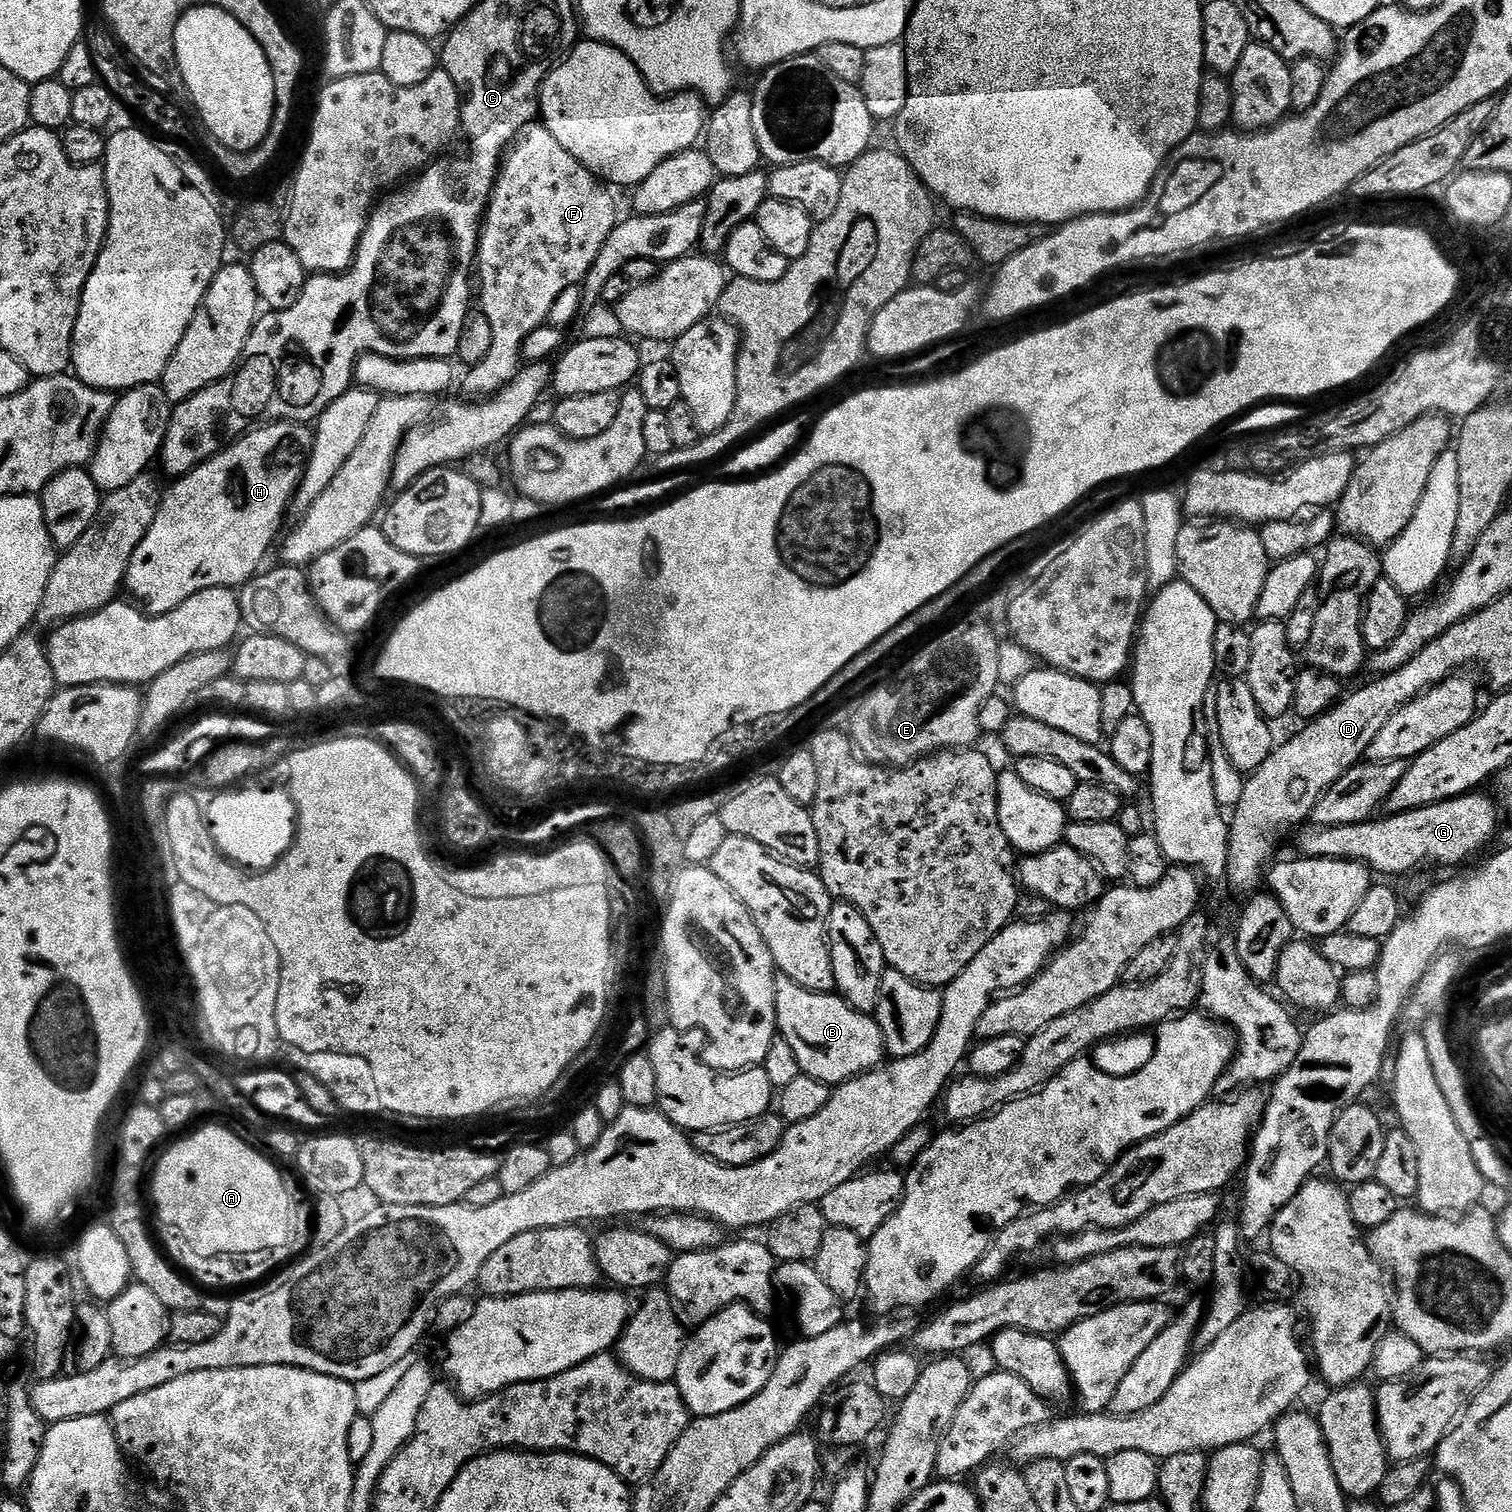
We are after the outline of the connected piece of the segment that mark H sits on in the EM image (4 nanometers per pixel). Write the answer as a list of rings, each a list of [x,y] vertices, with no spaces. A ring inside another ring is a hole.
[[[268,422],[263,426],[253,427],[244,433],[238,440],[233,440],[227,448],[217,452],[215,456],[204,461],[204,463],[192,469],[185,476],[179,477],[175,481],[176,484],[172,489],[165,491],[160,498],[158,506],[158,514],[154,518],[154,522],[150,526],[150,530],[146,534],[146,538],[142,538],[142,542],[138,546],[138,550],[134,550],[134,554],[130,558],[130,566],[128,574],[124,578],[123,587],[128,588],[128,592],[133,601],[137,605],[142,606],[143,611],[150,616],[165,616],[167,612],[172,612],[178,606],[182,606],[182,602],[186,602],[194,594],[198,594],[202,590],[210,590],[211,588],[231,588],[239,589],[239,584],[244,584],[256,571],[261,571],[260,563],[264,560],[264,555],[272,548],[272,543],[281,535],[280,523],[284,520],[284,511],[290,508],[290,501],[295,497],[296,490],[300,486],[300,480],[304,476],[304,466],[308,463],[308,455],[312,453],[312,441],[314,432],[307,423],[304,422]]]

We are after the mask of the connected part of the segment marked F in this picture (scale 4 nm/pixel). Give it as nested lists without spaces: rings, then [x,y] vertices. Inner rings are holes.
[[[533,122],[527,124],[520,132],[520,135],[516,137],[511,147],[507,149],[500,165],[500,172],[496,176],[496,185],[492,191],[492,196],[488,199],[488,210],[484,214],[484,222],[480,230],[480,250],[478,253],[478,308],[479,311],[486,314],[486,318],[490,318],[490,331],[493,332],[494,339],[490,341],[490,350],[487,352],[486,358],[482,358],[482,362],[471,365],[465,371],[468,372],[464,376],[465,393],[463,392],[463,395],[465,397],[491,398],[497,392],[501,392],[519,374],[524,355],[524,340],[530,334],[534,334],[534,330],[538,330],[543,324],[548,323],[550,310],[554,307],[555,300],[564,291],[583,285],[590,266],[594,266],[594,258],[598,258],[598,254],[602,254],[602,246],[606,246],[606,238],[610,238],[610,234],[616,228],[618,215],[616,216],[616,200],[612,197],[612,193],[614,193],[613,189],[588,170],[578,158],[574,158],[574,155],[570,154],[554,138],[554,135],[545,128],[543,123]]]

